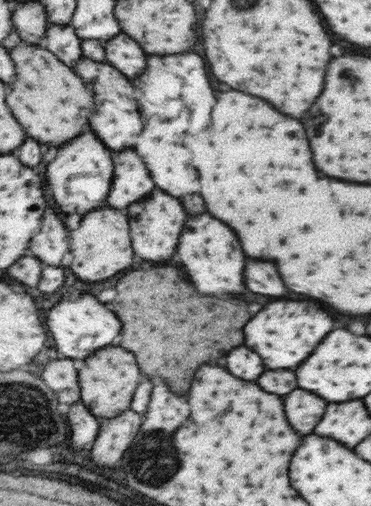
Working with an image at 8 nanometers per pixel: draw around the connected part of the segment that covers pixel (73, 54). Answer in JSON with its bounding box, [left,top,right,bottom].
[46,23,82,67]

